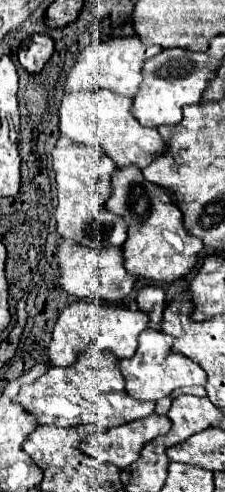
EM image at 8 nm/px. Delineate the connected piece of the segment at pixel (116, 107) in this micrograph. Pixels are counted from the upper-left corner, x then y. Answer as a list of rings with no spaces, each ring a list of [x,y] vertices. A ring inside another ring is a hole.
[[[108,90],[68,92],[60,102],[60,134],[72,142],[102,148],[116,166],[138,164],[140,168],[146,168],[146,164],[150,164],[166,144],[162,144],[162,136],[156,128],[146,128],[134,120],[130,104],[132,98],[118,96]]]

